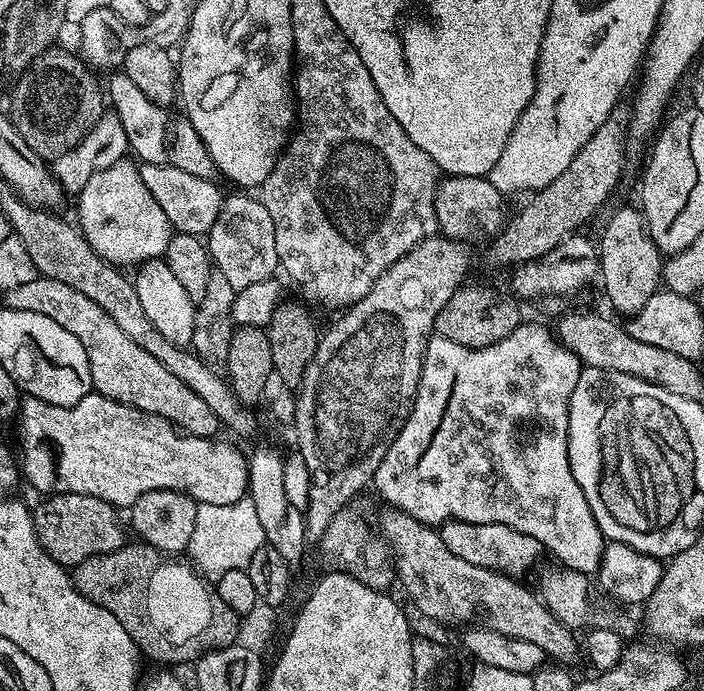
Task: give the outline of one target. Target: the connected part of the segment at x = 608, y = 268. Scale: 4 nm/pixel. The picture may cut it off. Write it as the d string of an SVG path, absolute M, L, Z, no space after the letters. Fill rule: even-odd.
M639 207L620 208L608 220L604 233L598 239L598 255L600 258L599 283L604 283L604 292L608 300L624 315L631 318L661 287L662 253L648 233L644 214Z

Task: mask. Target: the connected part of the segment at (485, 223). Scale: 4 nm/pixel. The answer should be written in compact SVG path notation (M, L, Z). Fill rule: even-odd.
M448 176L437 185L435 220L437 231L450 240L473 242L483 236L495 238L506 224L505 193L500 192L483 176Z

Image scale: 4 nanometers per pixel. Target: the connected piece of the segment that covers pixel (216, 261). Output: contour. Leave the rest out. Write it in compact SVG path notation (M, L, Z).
M229 195L225 199L220 217L208 231L206 243L215 271L220 272L222 278L226 278L226 282L230 282L230 286L239 290L246 286L254 286L254 282L273 279L280 268L280 259L278 258L278 246L274 246L274 218L270 218L270 210L266 210L266 206L255 195L236 195L240 196Z

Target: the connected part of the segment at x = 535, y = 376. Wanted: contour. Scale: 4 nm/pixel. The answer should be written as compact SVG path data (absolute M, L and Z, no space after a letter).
M522 322L502 342L494 342L485 348L467 348L458 342L450 342L450 338L433 335L424 351L424 365L418 382L416 400L412 404L412 412L404 421L402 430L394 438L390 450L386 450L386 458L376 471L374 488L380 491L380 496L388 506L399 512L412 515L422 524L439 526L449 520L474 522L475 524L501 524L510 526L522 534L530 534L530 538L538 538L545 553L557 556L563 567L585 574L596 574L600 571L600 559L604 554L606 541L600 532L598 522L578 486L574 482L574 474L570 470L568 457L568 399L574 394L574 386L580 377L581 362L570 349L559 343L551 331L548 332L540 324Z

